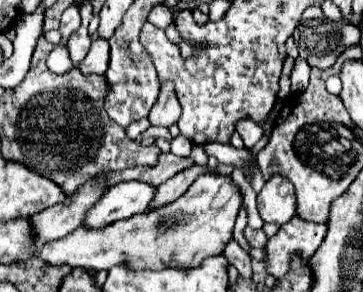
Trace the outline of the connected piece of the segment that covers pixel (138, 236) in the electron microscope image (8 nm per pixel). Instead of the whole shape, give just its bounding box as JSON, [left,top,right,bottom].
[39,173,241,271]

